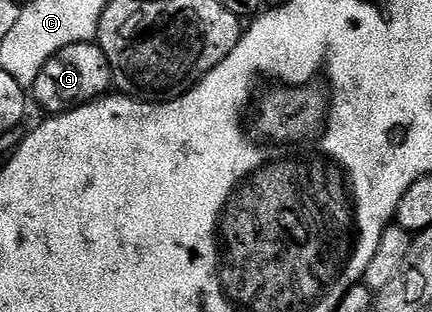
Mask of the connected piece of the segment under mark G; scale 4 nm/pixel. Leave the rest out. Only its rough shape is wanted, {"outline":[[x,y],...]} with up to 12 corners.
{"outline":[[96,41],[63,48],[35,76],[46,115],[106,97],[113,86]]}

